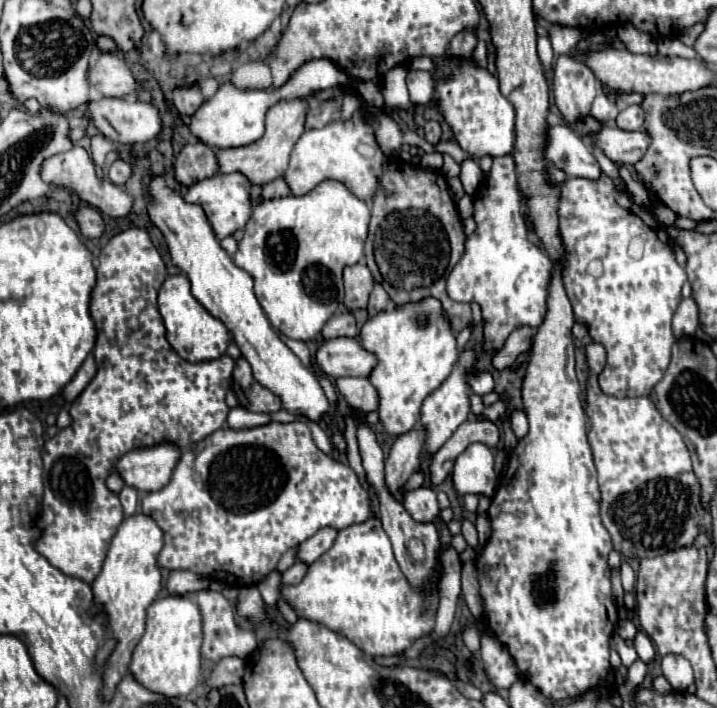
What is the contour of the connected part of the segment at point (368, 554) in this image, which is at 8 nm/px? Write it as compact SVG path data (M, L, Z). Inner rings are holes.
M378 518L340 530L332 548L308 566L302 582L282 588L280 594L292 604L298 618L342 634L368 656L392 656L410 648L416 638L434 628L438 608L438 592L424 598L408 586Z

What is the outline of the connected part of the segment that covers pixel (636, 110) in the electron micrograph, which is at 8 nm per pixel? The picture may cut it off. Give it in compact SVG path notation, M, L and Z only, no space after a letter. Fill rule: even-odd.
M628 106L624 108L618 118L616 118L616 126L620 130L626 130L626 132L636 132L636 130L642 130L644 128L644 118L642 118L642 108L640 106Z

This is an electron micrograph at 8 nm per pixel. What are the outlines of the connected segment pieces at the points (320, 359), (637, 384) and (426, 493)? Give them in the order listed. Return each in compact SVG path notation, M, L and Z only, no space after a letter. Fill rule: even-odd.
M356 338L326 340L316 352L316 366L328 378L368 376L374 364L376 358Z
M602 174L598 182L590 182L584 178L568 178L560 184L560 234L562 242L568 250L568 260L564 268L564 286L568 298L574 308L574 316L580 324L588 328L588 334L594 342L606 348L606 366L598 376L598 384L604 394L616 398L636 398L650 396L654 386L664 378L664 372L670 364L670 350L674 344L674 336L670 330L672 314L678 308L680 290L686 282L684 268L674 258L674 246L668 238L666 226L652 222L650 216L644 214L644 208L634 204L632 196L626 190L614 190L610 178ZM590 260L600 260L604 264L604 276L594 278L586 272Z
M426 486L408 492L404 496L404 508L420 524L436 522L438 514L440 514L436 492L432 488L426 488Z

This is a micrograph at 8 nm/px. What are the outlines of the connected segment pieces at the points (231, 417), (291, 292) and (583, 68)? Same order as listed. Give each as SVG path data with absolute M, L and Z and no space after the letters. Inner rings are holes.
M242 406L238 408L232 408L230 414L228 414L228 426L230 428L250 428L250 426L262 426L270 422L270 416L268 414L256 414L256 412L250 412Z
M324 180L300 198L286 196L254 206L234 262L254 278L256 298L274 330L302 342L318 336L344 300L342 270L364 256L368 222L370 204L336 180Z
M562 54L554 64L554 100L564 118L572 126L590 114L592 100L598 94L598 80L592 70L570 54Z

